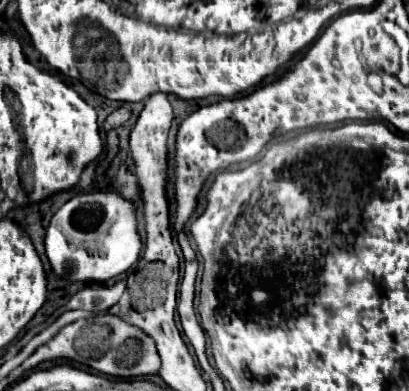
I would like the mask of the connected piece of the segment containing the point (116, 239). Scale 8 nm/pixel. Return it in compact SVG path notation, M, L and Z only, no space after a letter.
M84 193L72 197L52 217L46 231L46 257L52 271L68 281L108 281L128 271L140 257L142 239L136 231L136 213L130 201L112 193Z

